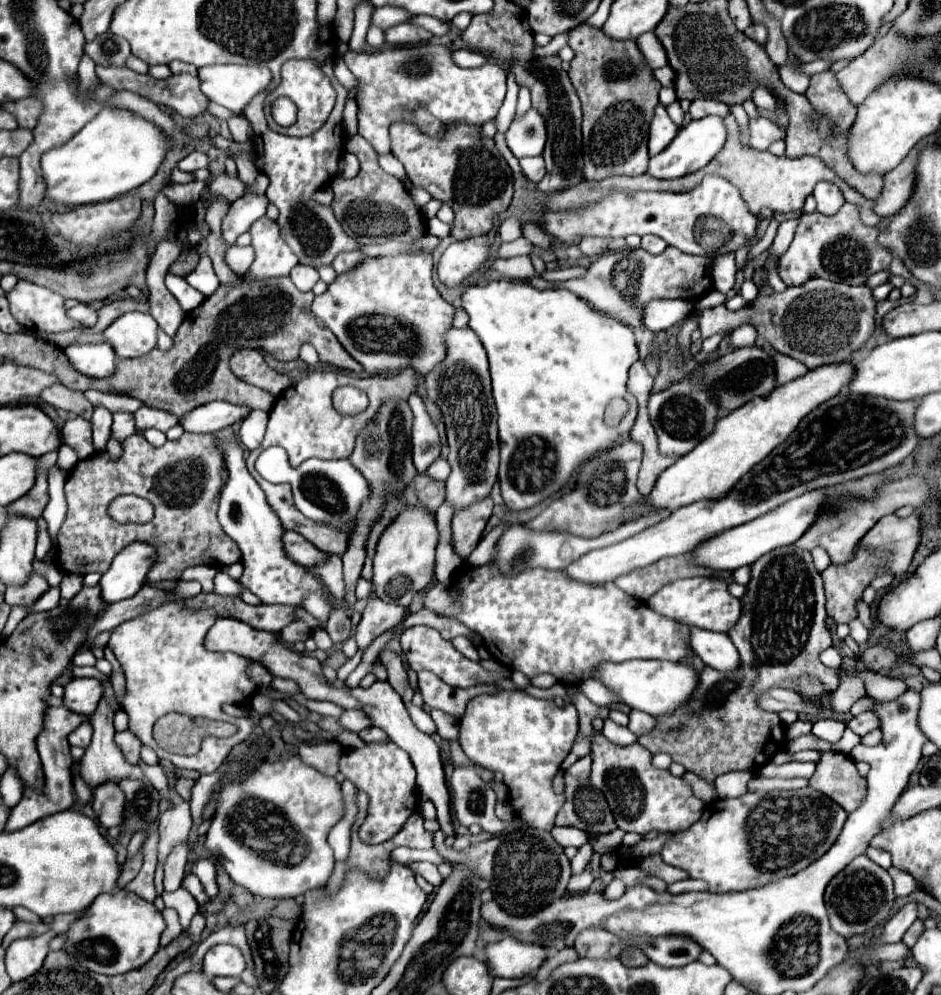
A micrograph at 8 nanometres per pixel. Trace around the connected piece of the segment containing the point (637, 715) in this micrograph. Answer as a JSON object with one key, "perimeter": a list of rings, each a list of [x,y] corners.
{"perimeter":[[[630,711],[630,723],[628,723],[628,729],[636,735],[644,735],[646,731],[650,731],[654,727],[654,717],[652,715],[646,715],[642,711]]]}

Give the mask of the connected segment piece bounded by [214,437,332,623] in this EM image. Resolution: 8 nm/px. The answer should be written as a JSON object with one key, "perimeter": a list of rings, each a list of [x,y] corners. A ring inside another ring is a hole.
{"perimeter":[[[214,437],[214,445],[218,447],[224,467],[228,471],[228,479],[220,493],[220,509],[218,509],[218,521],[228,537],[232,537],[240,551],[242,551],[242,563],[244,573],[240,577],[240,583],[248,587],[262,603],[282,603],[282,605],[306,605],[304,609],[312,613],[318,621],[328,619],[328,613],[332,609],[330,601],[322,595],[322,583],[318,577],[314,577],[308,567],[302,567],[290,559],[286,559],[282,549],[282,525],[278,517],[272,513],[270,505],[266,503],[264,491],[258,487],[254,477],[248,473],[244,463],[244,449],[242,445],[234,443],[232,439],[218,439]]]}

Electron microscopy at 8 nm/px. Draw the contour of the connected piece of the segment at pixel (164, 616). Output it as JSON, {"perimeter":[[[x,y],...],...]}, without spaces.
{"perimeter":[[[168,591],[168,599],[162,605],[118,625],[108,641],[126,677],[126,695],[122,697],[120,705],[128,715],[128,731],[132,731],[142,741],[142,745],[150,747],[156,755],[158,745],[154,743],[150,731],[152,725],[166,713],[198,715],[206,719],[228,721],[238,727],[238,733],[228,739],[204,739],[196,755],[158,755],[158,759],[170,761],[176,769],[212,773],[222,765],[230,749],[236,743],[250,739],[256,729],[256,723],[250,719],[236,719],[222,711],[224,703],[246,703],[258,687],[248,673],[248,667],[252,665],[250,659],[242,659],[242,655],[234,653],[214,653],[204,647],[204,637],[216,619],[218,613],[214,609],[186,607],[184,601],[174,597],[174,591]]]}

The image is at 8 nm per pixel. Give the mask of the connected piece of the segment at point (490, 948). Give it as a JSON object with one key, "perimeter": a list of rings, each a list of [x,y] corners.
{"perimeter":[[[514,937],[486,945],[486,965],[492,977],[524,977],[534,973],[548,955],[546,947],[520,943]]]}

